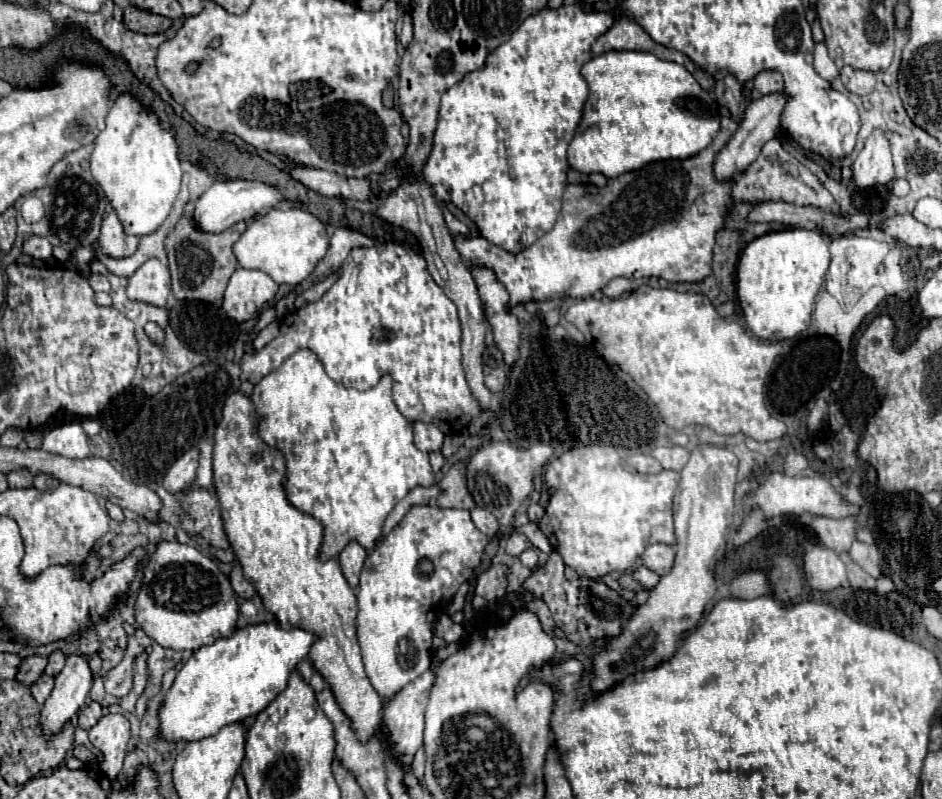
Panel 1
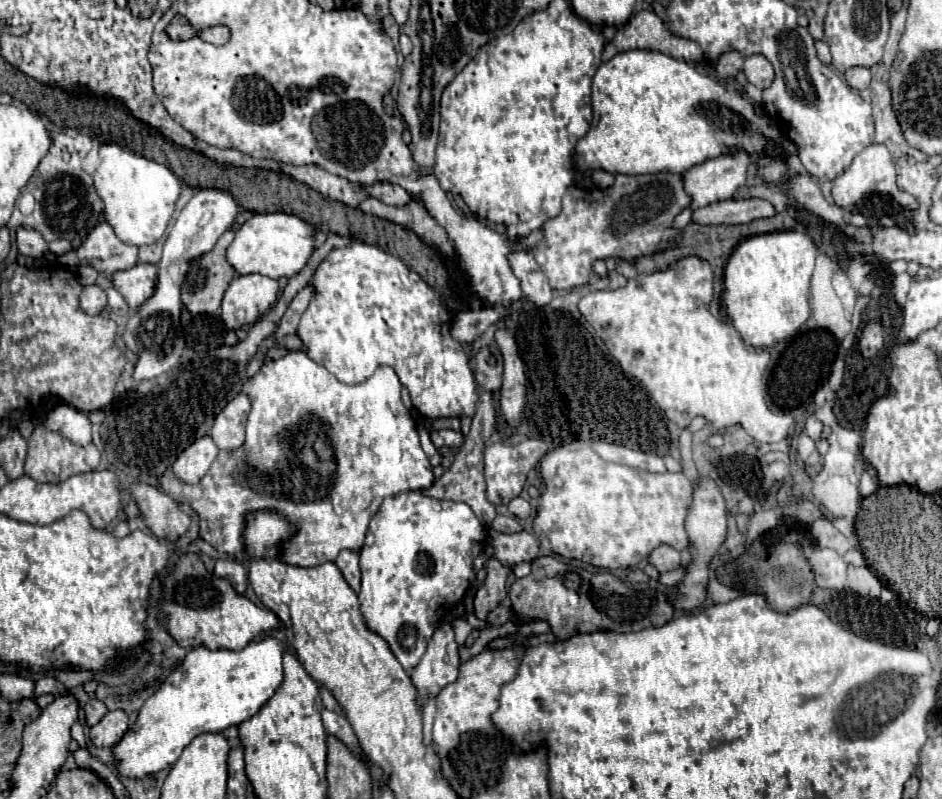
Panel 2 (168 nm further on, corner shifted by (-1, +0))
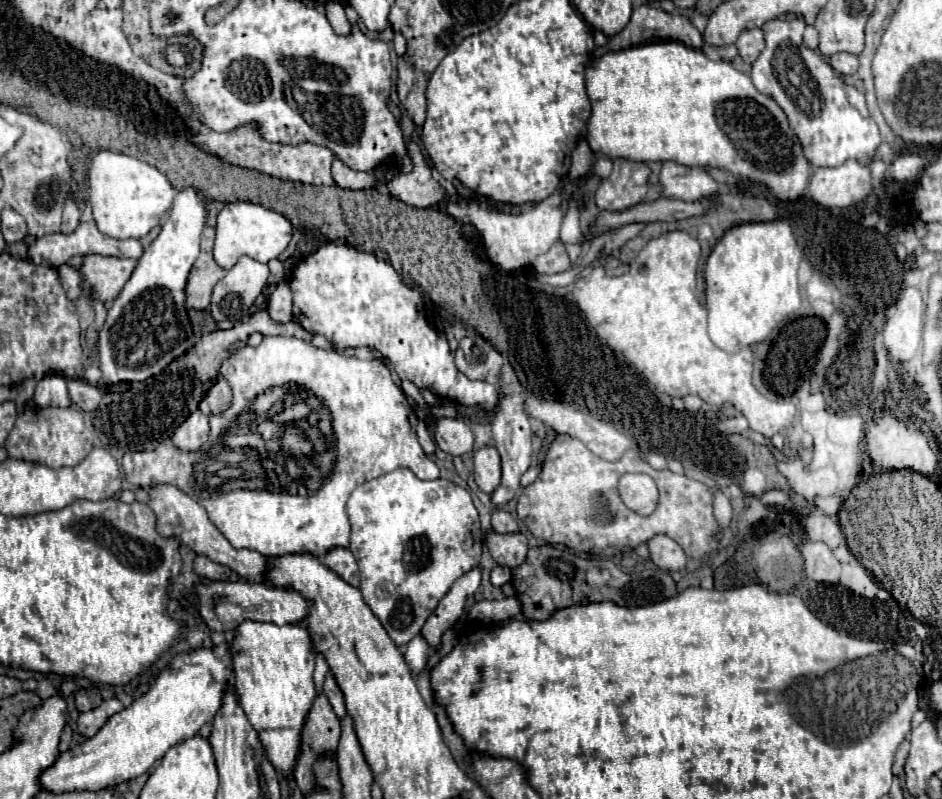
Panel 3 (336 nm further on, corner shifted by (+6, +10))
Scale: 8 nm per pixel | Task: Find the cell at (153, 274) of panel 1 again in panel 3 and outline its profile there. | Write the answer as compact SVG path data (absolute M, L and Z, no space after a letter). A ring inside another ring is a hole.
M84 256L82 276L84 288L92 290L92 298L102 302L114 302L124 284L130 280L136 268L136 260L132 258L106 258L106 256Z

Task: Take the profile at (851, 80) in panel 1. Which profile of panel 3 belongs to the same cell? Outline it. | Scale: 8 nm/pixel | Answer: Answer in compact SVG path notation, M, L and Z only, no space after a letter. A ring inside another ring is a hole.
M840 52L840 54L834 54L830 58L830 64L836 72L840 74L856 74L858 72L858 58L854 54L846 54L846 52Z

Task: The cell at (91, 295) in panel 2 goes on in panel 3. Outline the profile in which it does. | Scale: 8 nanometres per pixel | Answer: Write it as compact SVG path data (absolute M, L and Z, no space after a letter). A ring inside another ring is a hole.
M66 264L58 268L58 274L60 274L60 282L62 282L62 286L64 286L68 298L70 298L72 302L78 300L78 298L82 296L82 292L84 292L84 288L82 288L82 282L84 282L82 274L80 274L78 270L66 266Z

